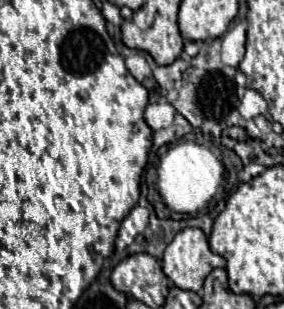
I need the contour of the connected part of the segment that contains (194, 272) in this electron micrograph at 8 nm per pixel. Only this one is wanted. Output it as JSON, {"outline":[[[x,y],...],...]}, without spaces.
{"outline":[[[197,227],[181,229],[163,255],[163,273],[187,291],[199,291],[211,269],[225,264],[223,257],[211,253],[205,233]]]}

